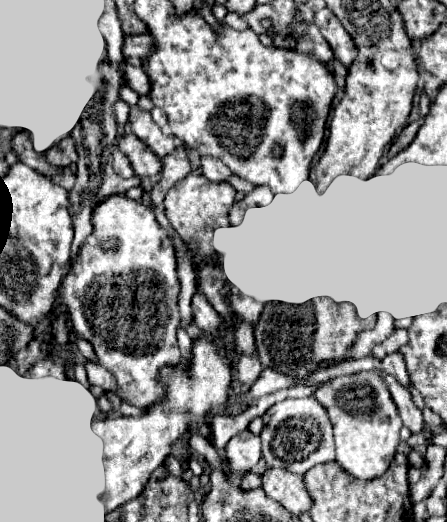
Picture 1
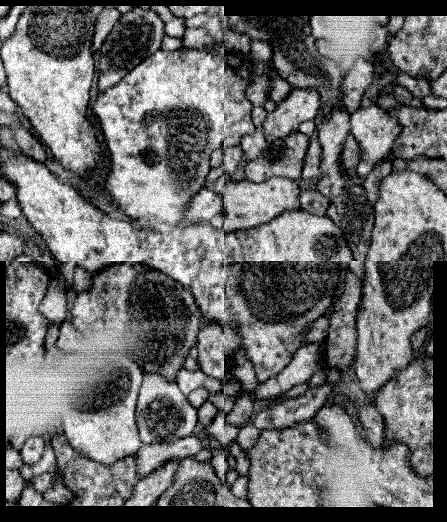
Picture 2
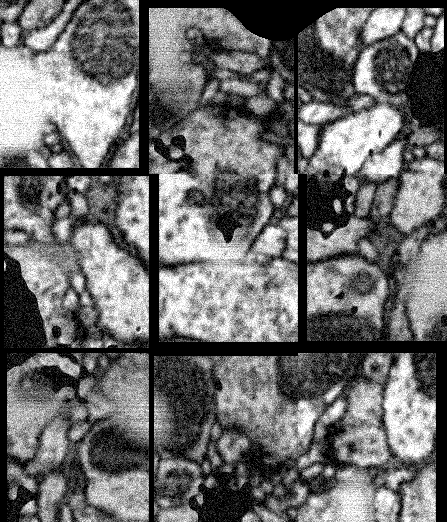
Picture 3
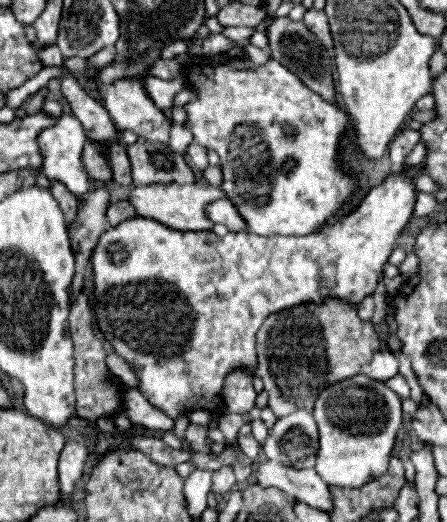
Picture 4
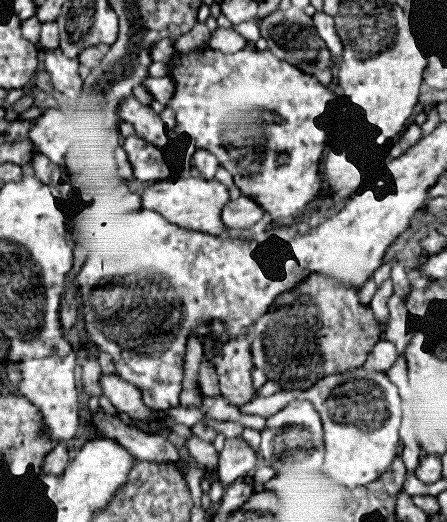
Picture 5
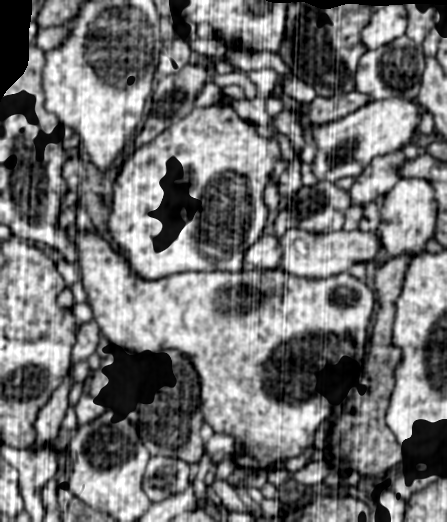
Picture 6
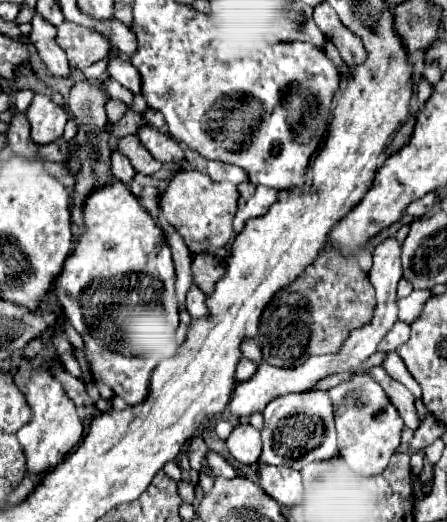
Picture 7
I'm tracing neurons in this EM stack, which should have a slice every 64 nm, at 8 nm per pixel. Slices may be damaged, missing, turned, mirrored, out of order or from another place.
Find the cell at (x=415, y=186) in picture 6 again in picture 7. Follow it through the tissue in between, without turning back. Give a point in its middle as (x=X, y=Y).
(x=47, y=121)

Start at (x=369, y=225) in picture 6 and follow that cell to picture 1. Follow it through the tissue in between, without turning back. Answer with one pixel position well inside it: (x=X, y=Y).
(x=62, y=155)

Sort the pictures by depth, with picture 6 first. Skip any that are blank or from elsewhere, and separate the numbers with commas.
6, 3, 4, 2, 5, 1, 7

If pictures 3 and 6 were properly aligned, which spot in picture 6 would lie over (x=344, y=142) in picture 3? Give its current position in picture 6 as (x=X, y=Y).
(x=350, y=139)

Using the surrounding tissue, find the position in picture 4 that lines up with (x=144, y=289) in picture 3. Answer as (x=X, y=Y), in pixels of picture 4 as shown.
(x=334, y=256)

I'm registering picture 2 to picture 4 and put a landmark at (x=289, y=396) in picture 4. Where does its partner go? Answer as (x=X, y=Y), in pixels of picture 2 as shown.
(x=164, y=369)

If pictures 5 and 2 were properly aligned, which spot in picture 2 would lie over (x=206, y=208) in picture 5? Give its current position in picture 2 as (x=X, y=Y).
(x=231, y=208)

